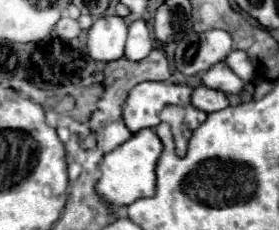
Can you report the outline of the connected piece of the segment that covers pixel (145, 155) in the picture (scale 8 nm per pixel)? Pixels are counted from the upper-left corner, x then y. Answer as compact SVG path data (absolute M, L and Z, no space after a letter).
M142 129L142 131L134 133L126 143L122 143L120 147L116 147L114 151L104 155L104 159L100 163L102 177L96 185L96 191L112 207L130 205L140 197L152 197L154 185L156 185L154 169L156 169L160 155L162 155L162 141L158 139L158 135L152 129Z

